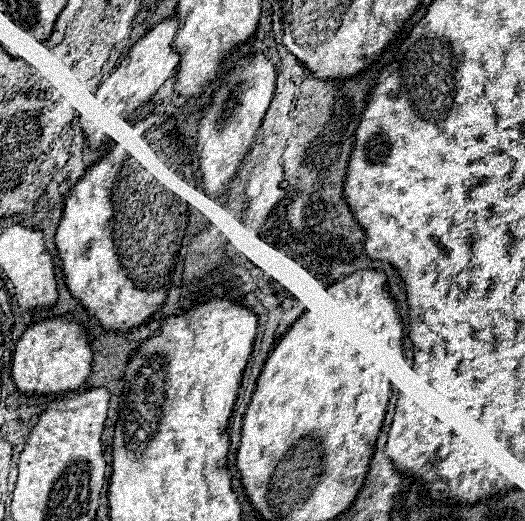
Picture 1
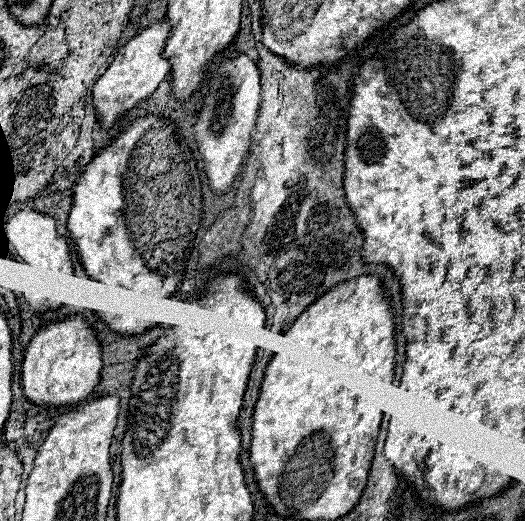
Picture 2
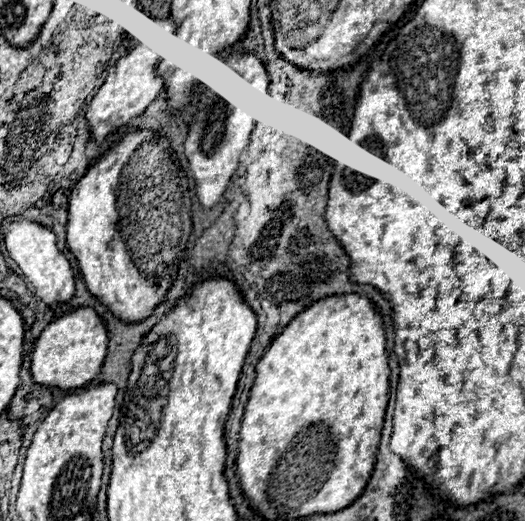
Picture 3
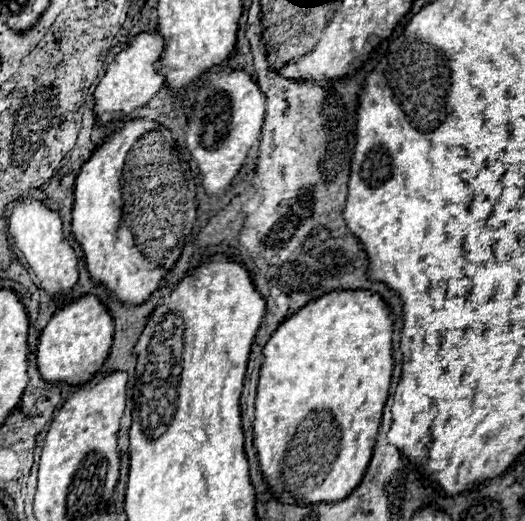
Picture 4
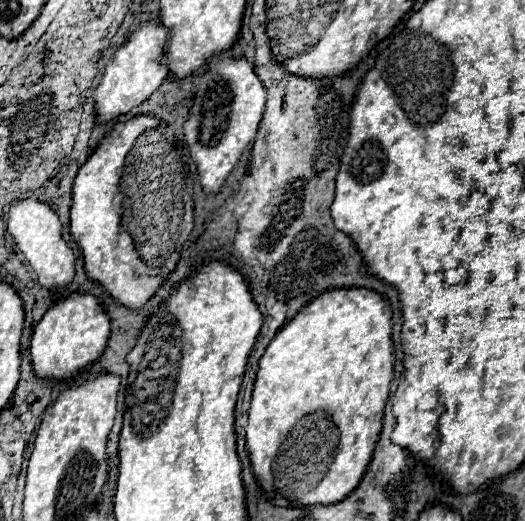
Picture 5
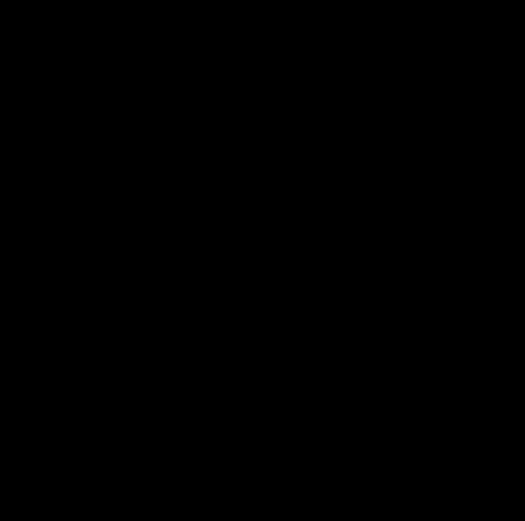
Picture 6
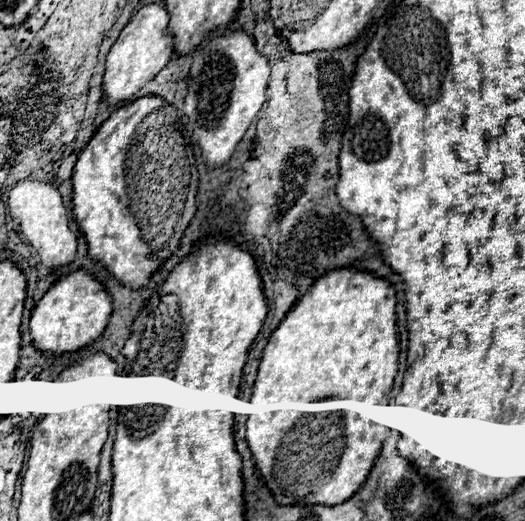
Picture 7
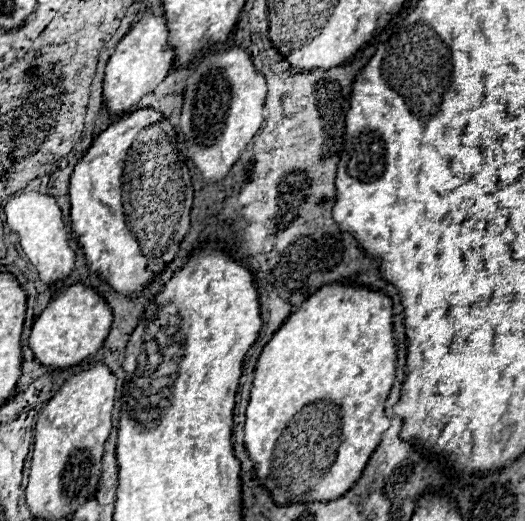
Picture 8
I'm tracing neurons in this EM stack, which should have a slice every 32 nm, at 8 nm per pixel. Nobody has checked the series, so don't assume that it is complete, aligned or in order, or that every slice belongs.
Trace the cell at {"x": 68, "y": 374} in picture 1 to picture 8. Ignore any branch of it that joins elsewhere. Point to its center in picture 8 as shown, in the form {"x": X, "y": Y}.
{"x": 75, "y": 326}

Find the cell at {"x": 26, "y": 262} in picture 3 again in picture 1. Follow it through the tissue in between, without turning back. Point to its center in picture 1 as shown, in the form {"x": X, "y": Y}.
{"x": 19, "y": 250}

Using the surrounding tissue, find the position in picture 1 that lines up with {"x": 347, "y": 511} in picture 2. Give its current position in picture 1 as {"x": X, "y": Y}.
{"x": 340, "y": 511}

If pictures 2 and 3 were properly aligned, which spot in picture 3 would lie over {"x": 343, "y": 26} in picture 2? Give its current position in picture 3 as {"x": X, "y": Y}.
{"x": 357, "y": 33}

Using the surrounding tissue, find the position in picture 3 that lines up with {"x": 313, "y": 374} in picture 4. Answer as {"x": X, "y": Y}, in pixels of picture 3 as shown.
{"x": 307, "y": 386}

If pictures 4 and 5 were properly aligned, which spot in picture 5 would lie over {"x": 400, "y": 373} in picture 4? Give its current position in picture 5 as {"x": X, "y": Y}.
{"x": 402, "y": 369}

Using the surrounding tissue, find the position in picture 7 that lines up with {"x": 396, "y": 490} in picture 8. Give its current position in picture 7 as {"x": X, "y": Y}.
{"x": 397, "y": 504}

